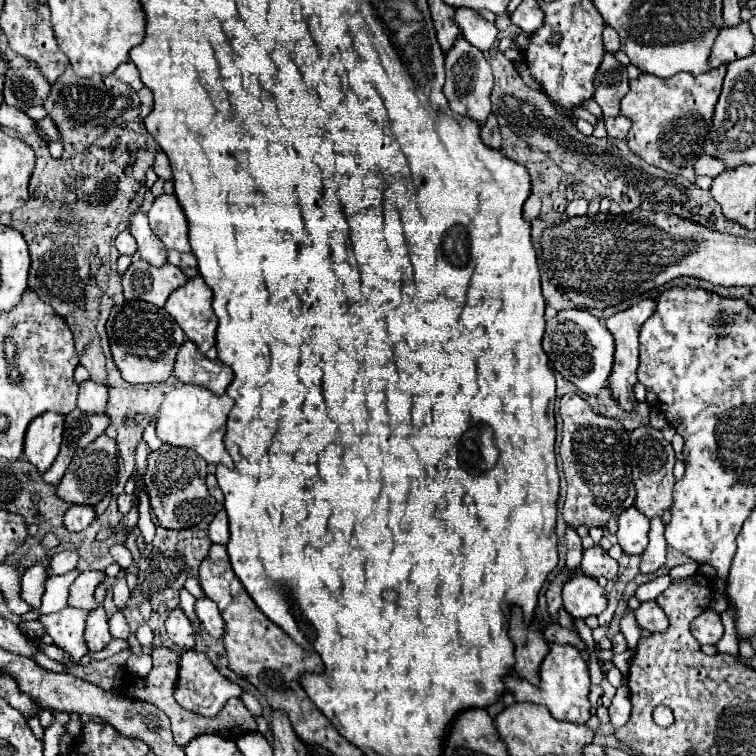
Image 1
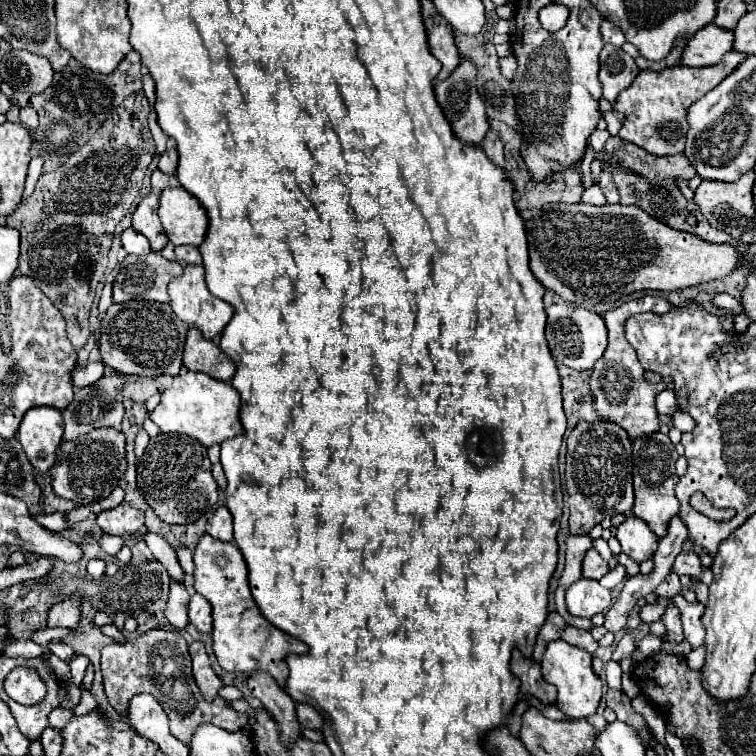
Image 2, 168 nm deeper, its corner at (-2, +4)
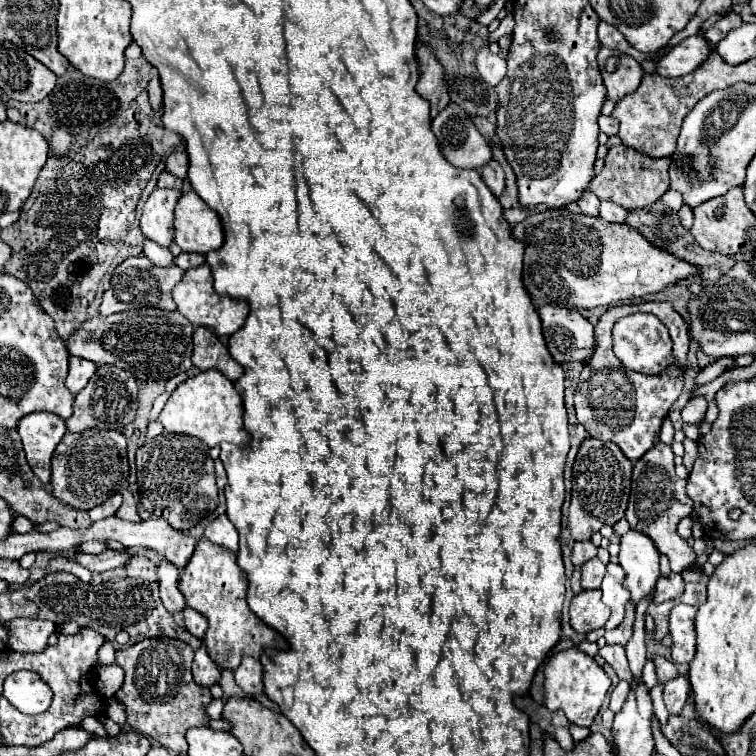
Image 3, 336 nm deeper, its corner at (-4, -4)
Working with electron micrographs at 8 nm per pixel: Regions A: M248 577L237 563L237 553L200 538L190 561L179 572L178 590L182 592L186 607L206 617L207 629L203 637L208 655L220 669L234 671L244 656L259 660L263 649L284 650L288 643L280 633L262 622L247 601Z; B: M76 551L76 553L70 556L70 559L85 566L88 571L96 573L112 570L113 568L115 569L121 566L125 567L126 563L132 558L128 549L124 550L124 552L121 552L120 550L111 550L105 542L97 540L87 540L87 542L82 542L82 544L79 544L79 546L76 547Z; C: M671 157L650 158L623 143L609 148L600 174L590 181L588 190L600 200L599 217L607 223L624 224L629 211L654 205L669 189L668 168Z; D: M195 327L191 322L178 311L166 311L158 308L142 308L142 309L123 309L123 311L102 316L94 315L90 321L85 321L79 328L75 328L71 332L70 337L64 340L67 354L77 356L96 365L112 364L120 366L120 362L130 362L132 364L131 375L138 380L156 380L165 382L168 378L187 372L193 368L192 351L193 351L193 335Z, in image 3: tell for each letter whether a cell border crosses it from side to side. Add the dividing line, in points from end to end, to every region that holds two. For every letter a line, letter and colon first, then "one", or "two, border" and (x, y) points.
A: one
B: two, border (108, 548), (95, 554), (76, 553)
C: two, border (601, 201), (609, 199), (628, 211)
D: one

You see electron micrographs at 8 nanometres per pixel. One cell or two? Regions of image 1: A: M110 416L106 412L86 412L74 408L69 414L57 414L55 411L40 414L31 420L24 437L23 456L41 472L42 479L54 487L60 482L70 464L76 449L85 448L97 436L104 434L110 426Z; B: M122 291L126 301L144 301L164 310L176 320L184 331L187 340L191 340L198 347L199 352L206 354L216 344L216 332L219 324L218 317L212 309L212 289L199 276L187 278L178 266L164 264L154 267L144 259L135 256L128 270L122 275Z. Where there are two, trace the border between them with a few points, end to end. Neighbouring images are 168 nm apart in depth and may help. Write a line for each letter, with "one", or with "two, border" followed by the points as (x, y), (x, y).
A: two, border (65, 415), (58, 453), (47, 470), (41, 473)
B: two, border (189, 279), (165, 300), (164, 306)

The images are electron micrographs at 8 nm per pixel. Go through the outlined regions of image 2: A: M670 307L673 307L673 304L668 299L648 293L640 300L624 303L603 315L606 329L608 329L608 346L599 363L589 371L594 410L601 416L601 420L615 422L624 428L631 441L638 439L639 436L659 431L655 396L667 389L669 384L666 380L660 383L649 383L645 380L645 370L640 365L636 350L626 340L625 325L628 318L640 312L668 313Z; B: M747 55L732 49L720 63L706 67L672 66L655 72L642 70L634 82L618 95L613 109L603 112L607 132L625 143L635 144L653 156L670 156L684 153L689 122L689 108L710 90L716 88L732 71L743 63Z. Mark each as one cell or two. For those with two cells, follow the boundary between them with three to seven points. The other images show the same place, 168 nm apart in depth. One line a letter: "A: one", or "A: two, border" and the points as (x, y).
A: one
B: two, border (613, 109), (623, 116), (623, 123), (618, 130), (618, 135)

